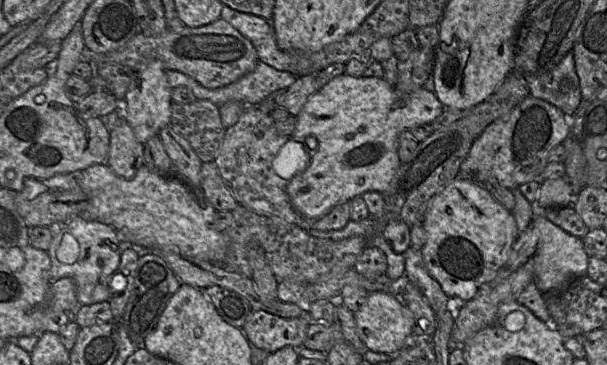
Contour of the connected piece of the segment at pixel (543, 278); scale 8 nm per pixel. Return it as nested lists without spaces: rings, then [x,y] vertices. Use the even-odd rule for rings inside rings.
[[[535,206],[531,224],[539,232],[533,261],[535,284],[542,294],[559,293],[565,290],[574,279],[587,274],[589,256],[584,250],[582,239],[553,224]]]

